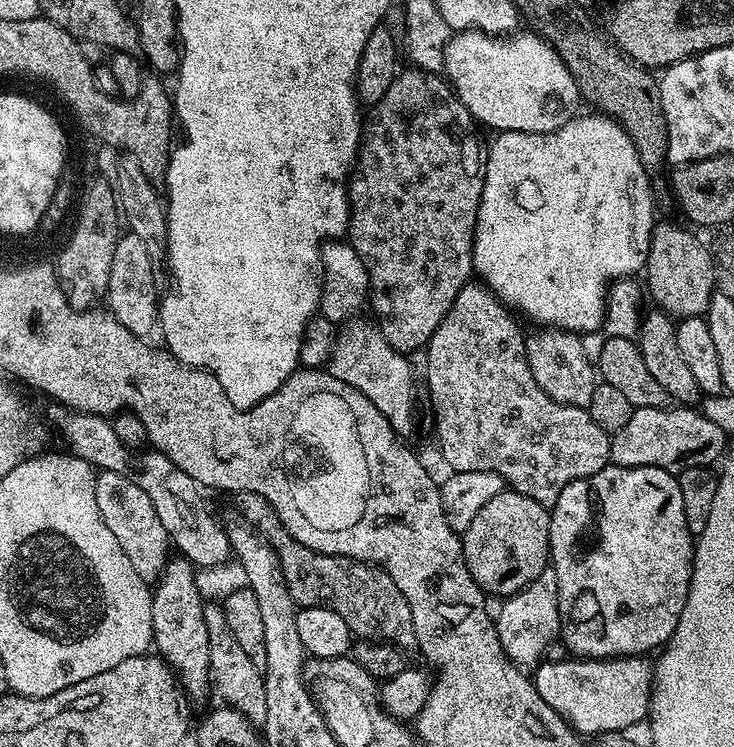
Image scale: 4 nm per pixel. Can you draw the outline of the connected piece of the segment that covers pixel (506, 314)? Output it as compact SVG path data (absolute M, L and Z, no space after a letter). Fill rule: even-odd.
M469 282L458 294L458 298L454 298L454 302L442 318L438 330L434 330L423 356L425 355L424 372L428 375L428 396L432 399L432 416L436 419L436 444L440 447L441 458L449 464L448 468L452 472L493 472L501 476L511 491L526 494L526 498L534 498L534 502L551 506L556 503L558 494L562 494L562 490L566 490L566 486L570 486L570 482L590 478L590 474L598 474L598 470L609 467L612 458L612 441L609 433L604 432L602 426L598 426L598 422L594 422L594 418L590 418L587 408L575 408L554 402L540 389L538 382L534 382L534 374L530 374L530 366L524 349L525 333L520 332L519 326L512 321L511 315L513 316L513 313L493 292L489 292L483 283Z

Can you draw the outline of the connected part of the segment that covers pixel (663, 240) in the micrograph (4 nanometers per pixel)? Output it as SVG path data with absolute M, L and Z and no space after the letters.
M657 223L652 230L650 238L650 250L648 251L648 262L646 273L648 272L648 284L646 280L646 292L652 295L652 300L657 309L668 313L673 318L683 318L686 316L704 316L708 311L712 301L712 293L717 291L716 272L718 264L714 259L714 252L707 248L692 231L683 223L680 224L660 224Z

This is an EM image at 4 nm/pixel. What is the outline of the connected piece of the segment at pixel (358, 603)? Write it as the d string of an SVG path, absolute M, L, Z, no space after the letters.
M242 492L235 497L240 507L243 523L253 532L260 533L280 563L282 578L290 598L300 608L329 608L334 610L350 626L353 637L365 640L379 640L395 644L401 650L416 648L414 618L410 606L398 586L382 569L374 564L364 564L361 560L351 560L345 556L327 556L315 547L298 542L282 526L280 515L262 498L253 492Z

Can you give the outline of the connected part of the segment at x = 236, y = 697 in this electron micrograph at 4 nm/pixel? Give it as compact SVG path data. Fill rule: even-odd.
M216 602L205 603L206 630L210 640L210 672L212 674L211 687L221 696L227 707L238 711L255 726L262 726L266 722L266 686L261 665L250 662L250 657L238 646L230 625L226 623L223 607Z

